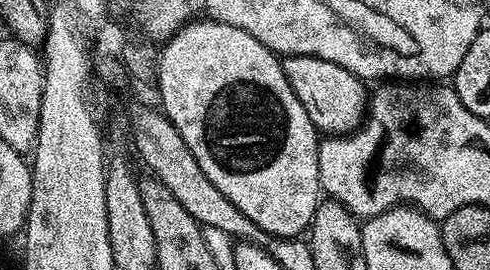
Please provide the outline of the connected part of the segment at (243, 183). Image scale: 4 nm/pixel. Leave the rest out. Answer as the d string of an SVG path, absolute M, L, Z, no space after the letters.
M208 18L198 19L196 22L186 23L176 29L164 41L165 49L160 49L157 62L157 78L155 88L161 91L161 104L164 116L174 124L182 136L183 141L190 147L191 154L195 156L196 162L203 170L203 174L210 179L231 203L234 204L244 215L265 232L278 237L300 237L312 225L313 215L317 209L319 201L322 199L321 180L319 178L319 133L311 122L307 110L303 110L303 102L295 94L287 74L283 74L283 66L278 53L272 52L263 42L259 42L251 34L239 30L235 26L219 24L215 20Z

